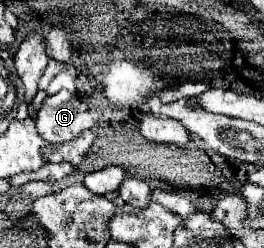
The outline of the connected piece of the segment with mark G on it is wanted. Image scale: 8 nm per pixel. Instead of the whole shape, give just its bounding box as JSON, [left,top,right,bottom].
[36,90,92,144]

